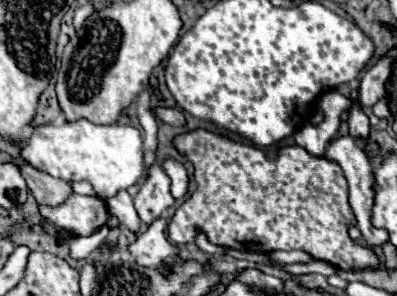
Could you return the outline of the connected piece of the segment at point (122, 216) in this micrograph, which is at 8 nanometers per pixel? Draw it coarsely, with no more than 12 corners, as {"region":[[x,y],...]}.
{"region":[[126,190],[106,204],[130,230],[138,230],[140,220]]}

